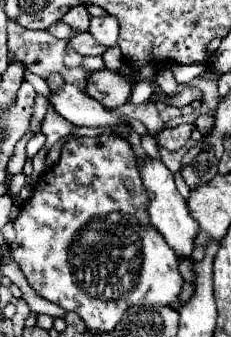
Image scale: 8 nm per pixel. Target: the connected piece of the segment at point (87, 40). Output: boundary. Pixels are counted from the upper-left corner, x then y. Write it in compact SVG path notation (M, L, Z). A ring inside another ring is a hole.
M88 31L74 35L68 43L68 49L76 51L80 55L104 55L104 51L106 51L104 45L98 45Z

